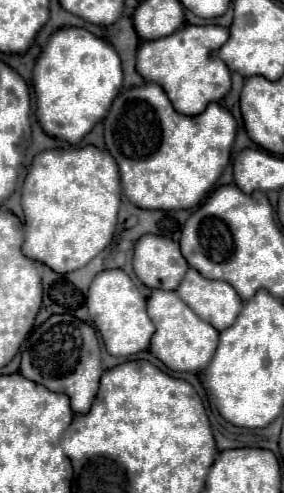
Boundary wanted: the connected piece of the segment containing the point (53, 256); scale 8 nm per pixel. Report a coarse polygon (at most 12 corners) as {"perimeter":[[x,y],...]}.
{"perimeter":[[94,145],[34,157],[22,253],[70,273],[114,237],[120,173]]}

